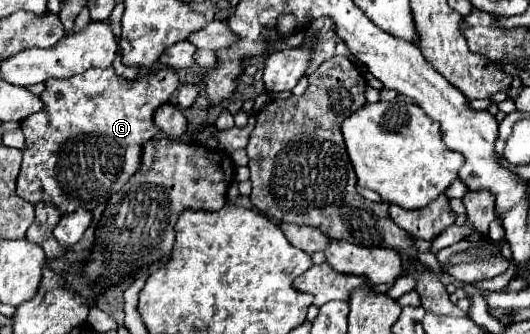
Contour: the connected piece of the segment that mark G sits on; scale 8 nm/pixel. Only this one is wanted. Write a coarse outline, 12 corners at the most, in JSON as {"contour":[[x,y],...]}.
{"contour":[[177,71],[49,79],[17,195],[93,211],[141,167]]}

